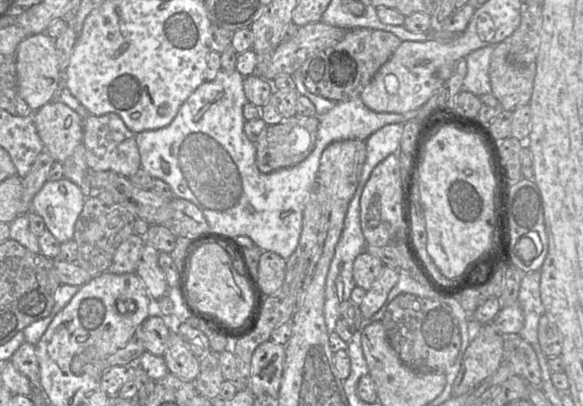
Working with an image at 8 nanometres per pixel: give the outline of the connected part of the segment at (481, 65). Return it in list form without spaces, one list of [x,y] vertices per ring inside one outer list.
[[[489,45],[471,52],[465,58],[467,73],[463,80],[462,90],[482,96],[491,93],[489,66],[496,45]]]

